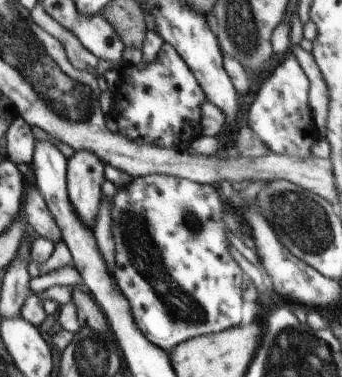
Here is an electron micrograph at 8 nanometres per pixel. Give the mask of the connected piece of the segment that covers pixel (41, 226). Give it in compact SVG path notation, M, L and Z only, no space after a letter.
M36 187L27 191L27 201L23 201L23 213L33 232L43 239L53 241L53 245L61 242L63 237L59 226Z

